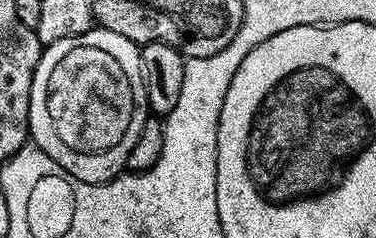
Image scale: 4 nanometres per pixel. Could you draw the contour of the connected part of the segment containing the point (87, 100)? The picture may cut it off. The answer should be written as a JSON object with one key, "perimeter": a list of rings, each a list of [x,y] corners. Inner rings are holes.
{"perimeter":[[[92,26],[77,38],[61,38],[61,42],[44,47],[29,94],[29,136],[57,166],[85,183],[114,179],[127,168],[129,150],[148,119],[147,74],[140,45],[108,28]]]}

